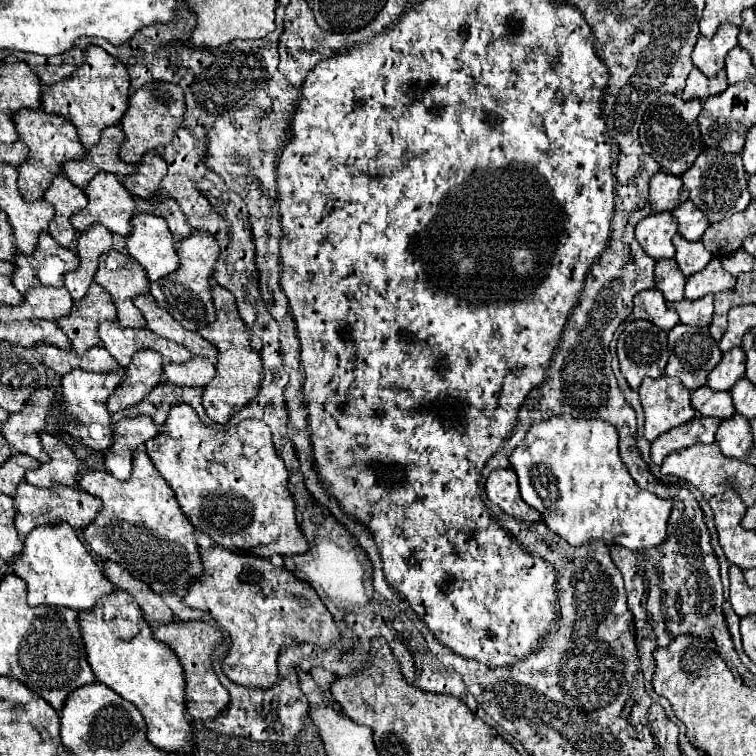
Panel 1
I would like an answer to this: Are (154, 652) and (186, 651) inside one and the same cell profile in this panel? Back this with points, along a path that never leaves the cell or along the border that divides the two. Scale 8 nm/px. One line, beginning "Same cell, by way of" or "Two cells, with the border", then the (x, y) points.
Two cells, with the border (151, 626), (153, 637), (157, 641), (162, 641), (162, 644), (168, 645), (181, 662), (181, 667), (185, 674), (185, 707), (190, 719)

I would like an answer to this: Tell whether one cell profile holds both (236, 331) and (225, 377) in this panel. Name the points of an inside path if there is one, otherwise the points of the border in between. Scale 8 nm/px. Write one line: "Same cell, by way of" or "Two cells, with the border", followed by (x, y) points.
Same cell, by way of (234, 358)

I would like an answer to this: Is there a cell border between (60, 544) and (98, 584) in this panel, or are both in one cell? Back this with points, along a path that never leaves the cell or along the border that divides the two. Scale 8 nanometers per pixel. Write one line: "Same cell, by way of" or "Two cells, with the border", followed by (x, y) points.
Same cell, by way of (71, 568)

